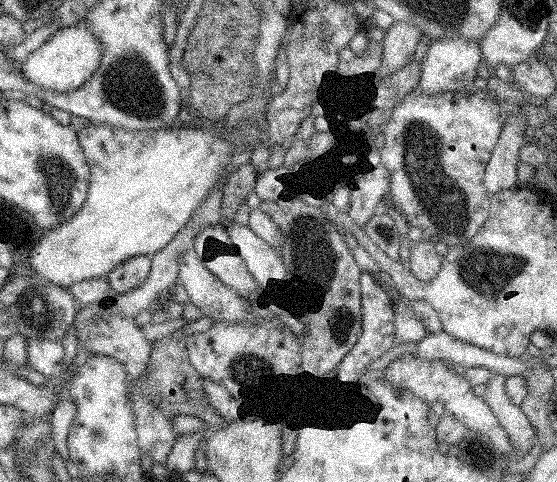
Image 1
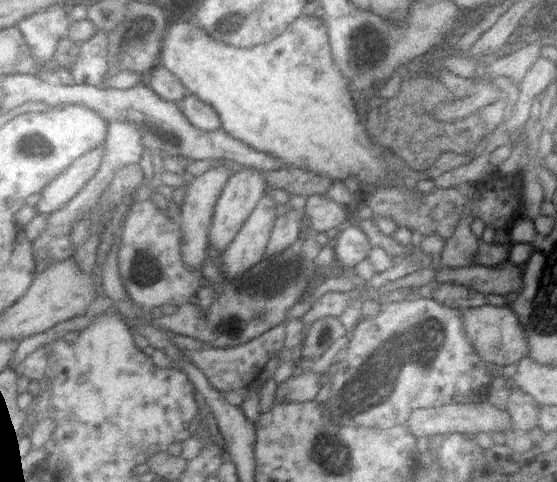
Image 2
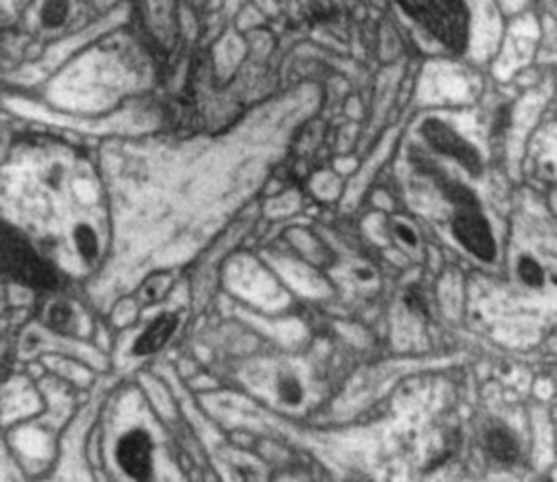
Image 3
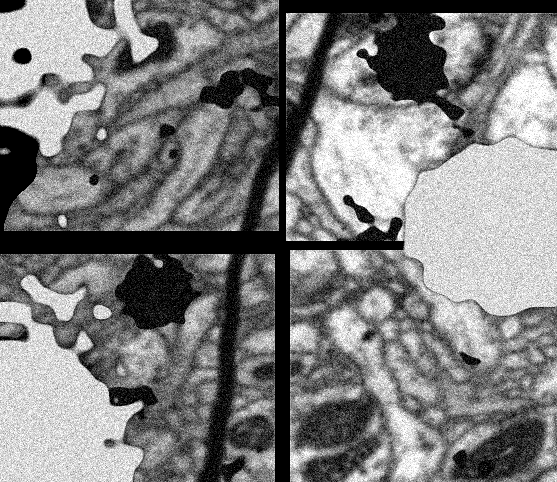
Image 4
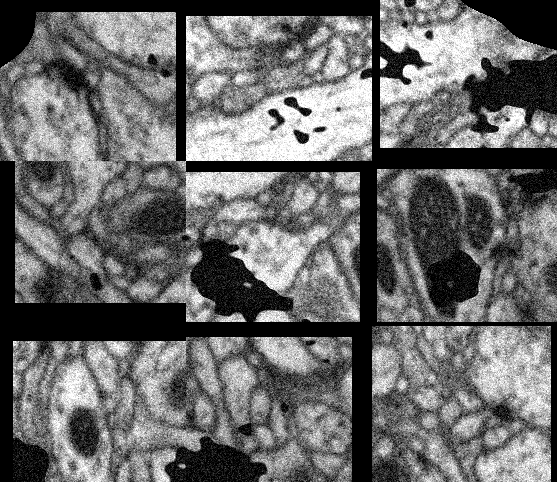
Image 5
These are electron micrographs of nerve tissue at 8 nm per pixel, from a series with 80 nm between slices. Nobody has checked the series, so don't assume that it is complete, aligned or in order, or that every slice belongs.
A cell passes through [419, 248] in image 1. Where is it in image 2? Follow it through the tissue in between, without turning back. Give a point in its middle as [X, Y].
[304, 389]

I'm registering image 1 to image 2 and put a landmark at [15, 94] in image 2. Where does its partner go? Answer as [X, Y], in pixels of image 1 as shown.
[45, 432]

